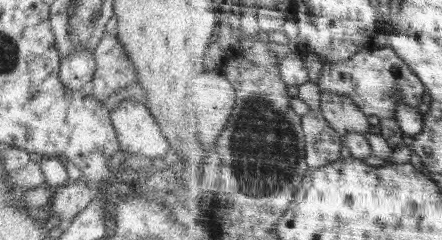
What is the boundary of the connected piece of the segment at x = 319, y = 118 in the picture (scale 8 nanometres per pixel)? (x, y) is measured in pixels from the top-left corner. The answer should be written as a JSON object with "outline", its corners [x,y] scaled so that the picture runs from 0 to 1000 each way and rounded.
{"outline":[[[704,458],[704,471],[686,488],[686,508],[695,571],[697,688],[704,700],[726,700],[776,658],[776,575],[747,525],[729,467]]]}

